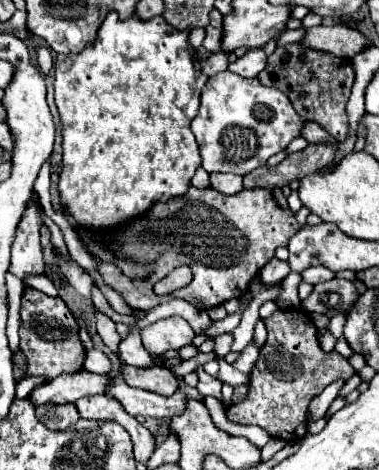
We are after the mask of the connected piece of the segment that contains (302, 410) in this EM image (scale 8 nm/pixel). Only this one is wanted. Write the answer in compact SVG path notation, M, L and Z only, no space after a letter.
M299 309L275 311L265 319L269 331L261 355L251 371L249 393L241 403L227 407L227 419L241 425L257 425L271 433L271 437L287 443L297 443L307 433L307 405L319 395L331 381L351 377L355 371L345 357L337 351L325 353L317 341L317 329L313 321Z

